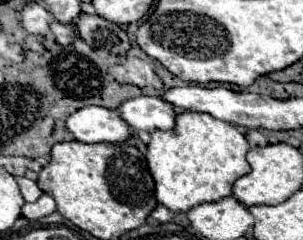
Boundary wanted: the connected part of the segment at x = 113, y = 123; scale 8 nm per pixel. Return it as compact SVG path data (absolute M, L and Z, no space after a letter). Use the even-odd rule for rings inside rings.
M85 106L83 110L71 114L67 120L67 130L75 136L75 140L87 144L121 144L133 136L131 126L123 122L119 112L101 106Z

